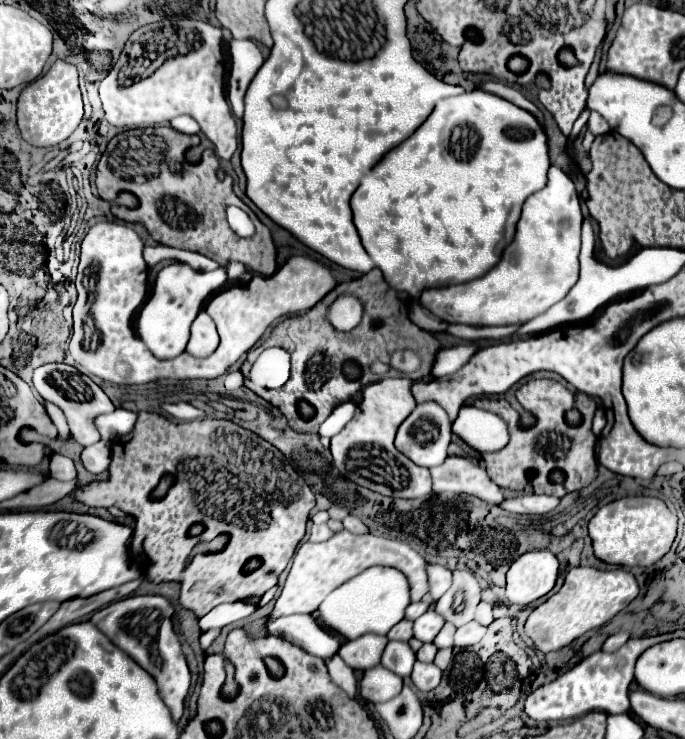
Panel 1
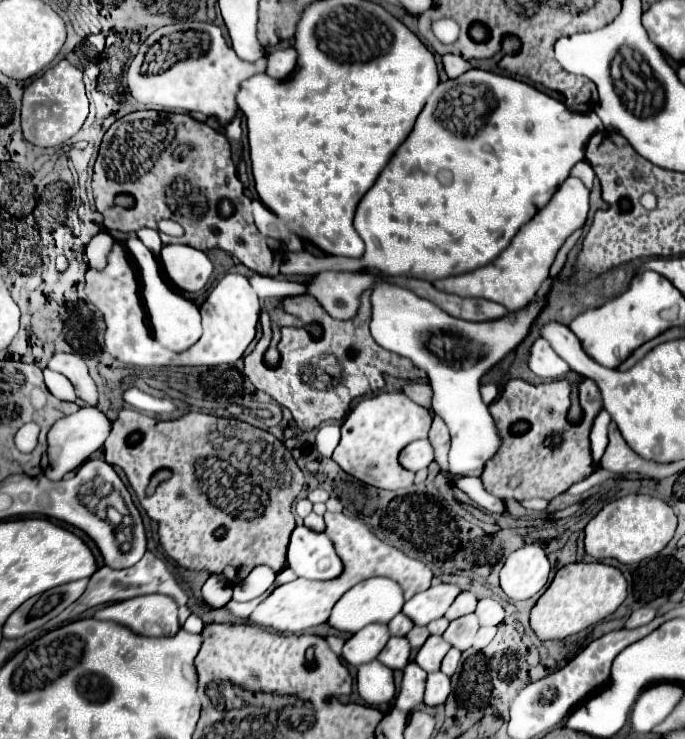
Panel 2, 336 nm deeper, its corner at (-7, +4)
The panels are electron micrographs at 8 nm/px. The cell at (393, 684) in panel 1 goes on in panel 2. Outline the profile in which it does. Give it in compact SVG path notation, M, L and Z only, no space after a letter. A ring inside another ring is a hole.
M379 660L359 666L357 672L357 692L369 706L387 704L395 696L393 672Z

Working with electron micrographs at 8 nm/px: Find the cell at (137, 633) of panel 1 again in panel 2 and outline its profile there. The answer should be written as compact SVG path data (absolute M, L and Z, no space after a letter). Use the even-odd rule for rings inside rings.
M147 594L103 606L95 612L95 618L117 622L141 636L173 636L181 628L175 600L163 594Z

